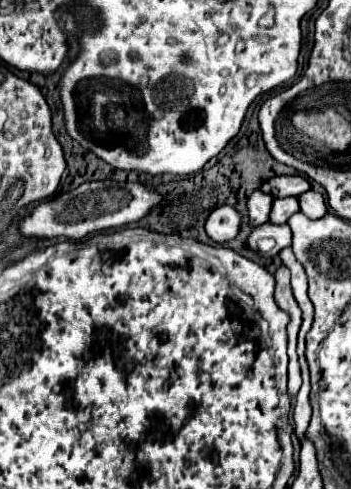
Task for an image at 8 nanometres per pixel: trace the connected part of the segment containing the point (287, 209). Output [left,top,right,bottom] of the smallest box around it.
[271,197,299,223]

